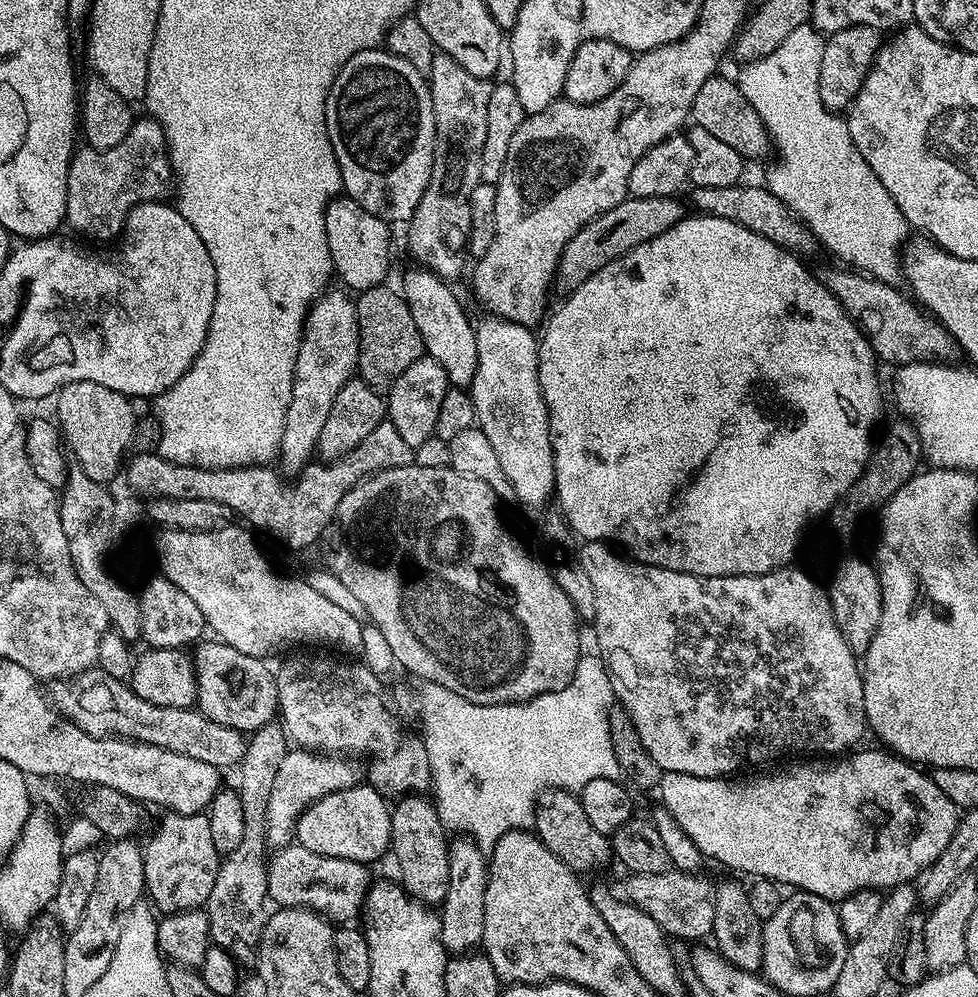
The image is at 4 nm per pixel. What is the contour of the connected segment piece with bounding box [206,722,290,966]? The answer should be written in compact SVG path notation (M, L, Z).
M273 722L262 726L251 733L244 751L244 759L238 765L240 772L240 801L242 802L242 843L236 849L230 850L220 861L218 878L214 878L214 890L210 890L210 898L206 905L212 944L229 952L241 966L252 966L256 963L260 936L264 932L266 911L264 904L268 899L268 861L270 849L266 838L266 810L270 806L270 789L274 786L274 778L278 775L278 766L282 766L282 758L290 751L290 737L279 723Z

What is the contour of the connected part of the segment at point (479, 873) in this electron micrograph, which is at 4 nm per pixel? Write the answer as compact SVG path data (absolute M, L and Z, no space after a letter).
M456 838L449 843L450 890L439 909L440 941L449 954L471 952L482 944L482 930L486 930L486 886L488 865L485 853L470 838Z

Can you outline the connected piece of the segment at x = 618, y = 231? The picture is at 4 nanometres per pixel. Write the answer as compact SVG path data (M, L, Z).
M659 196L658 198L626 198L618 206L606 210L598 218L594 218L564 248L562 258L556 267L554 281L555 291L561 292L561 297L567 298L572 295L586 278L590 278L602 266L606 266L611 260L617 260L619 256L625 256L632 252L634 246L646 242L650 238L658 238L666 230L670 230L679 220L685 219L686 211L679 204L676 196Z

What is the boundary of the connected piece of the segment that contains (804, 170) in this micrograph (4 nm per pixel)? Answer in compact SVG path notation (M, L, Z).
M807 22L794 30L772 53L740 68L738 83L742 94L750 106L758 110L758 118L762 118L768 128L774 152L780 155L780 164L774 165L768 172L766 187L809 228L821 245L825 244L838 259L845 260L840 262L884 284L895 285L896 279L899 281L902 276L901 248L905 243L904 235L910 232L910 225L900 213L894 198L890 198L886 186L878 182L870 166L858 154L850 138L847 119L828 111L818 94L824 42L825 37Z

